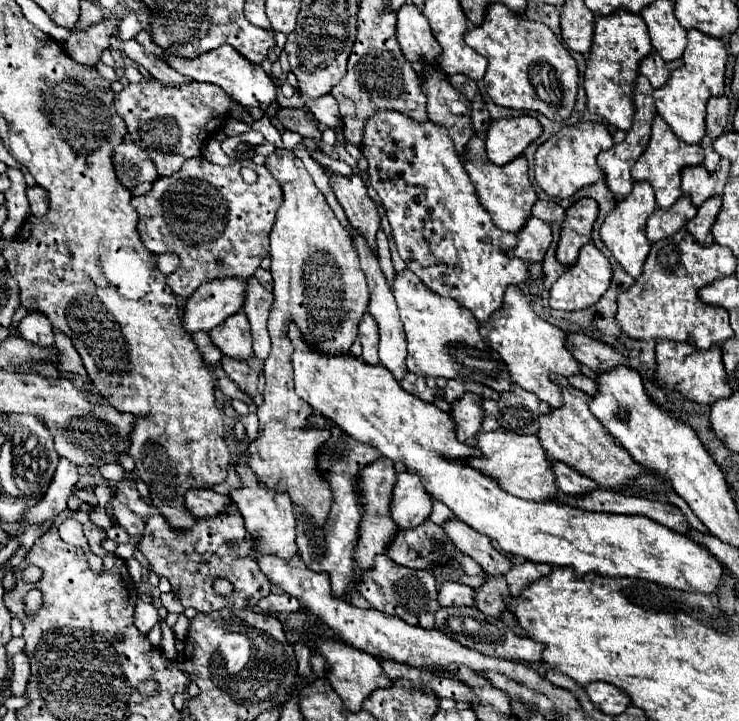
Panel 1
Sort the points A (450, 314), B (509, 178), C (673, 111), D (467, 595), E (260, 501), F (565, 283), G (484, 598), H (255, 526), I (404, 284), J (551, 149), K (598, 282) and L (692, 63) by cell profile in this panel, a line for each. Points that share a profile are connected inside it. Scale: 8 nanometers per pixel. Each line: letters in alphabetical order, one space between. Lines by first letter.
A I
B
C L
D
E H
F K
G
J

